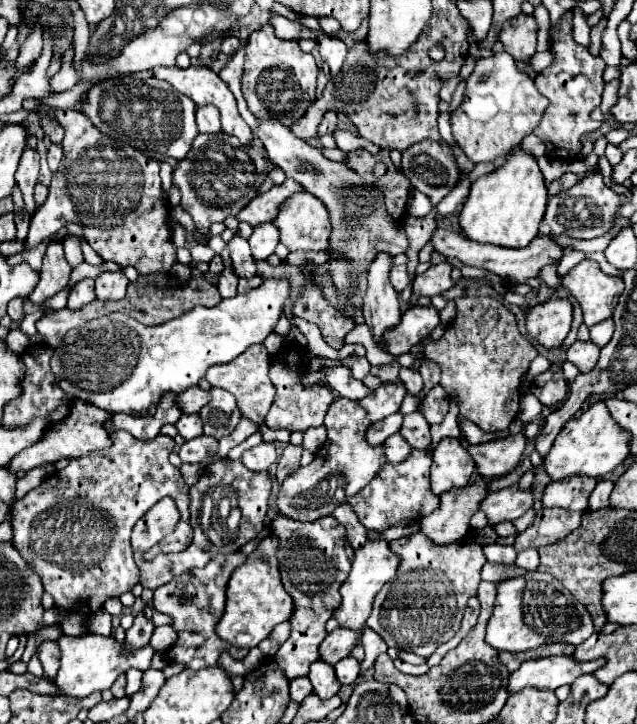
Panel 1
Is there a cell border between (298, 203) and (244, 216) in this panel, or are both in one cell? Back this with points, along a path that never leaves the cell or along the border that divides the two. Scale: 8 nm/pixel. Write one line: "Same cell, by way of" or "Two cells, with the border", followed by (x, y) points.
Two cells, with the border (272, 222), (279, 215), (279, 212), (282, 210), (283, 204), (293, 194), (304, 191)

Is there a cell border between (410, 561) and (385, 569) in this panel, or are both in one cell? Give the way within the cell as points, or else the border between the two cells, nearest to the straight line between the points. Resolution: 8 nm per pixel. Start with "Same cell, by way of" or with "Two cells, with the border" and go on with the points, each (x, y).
Two cells, with the border (376, 595), (384, 588), (387, 582), (390, 582), (395, 577), (399, 569), (400, 558), (398, 554), (395, 554), (395, 551), (390, 549), (390, 541)

